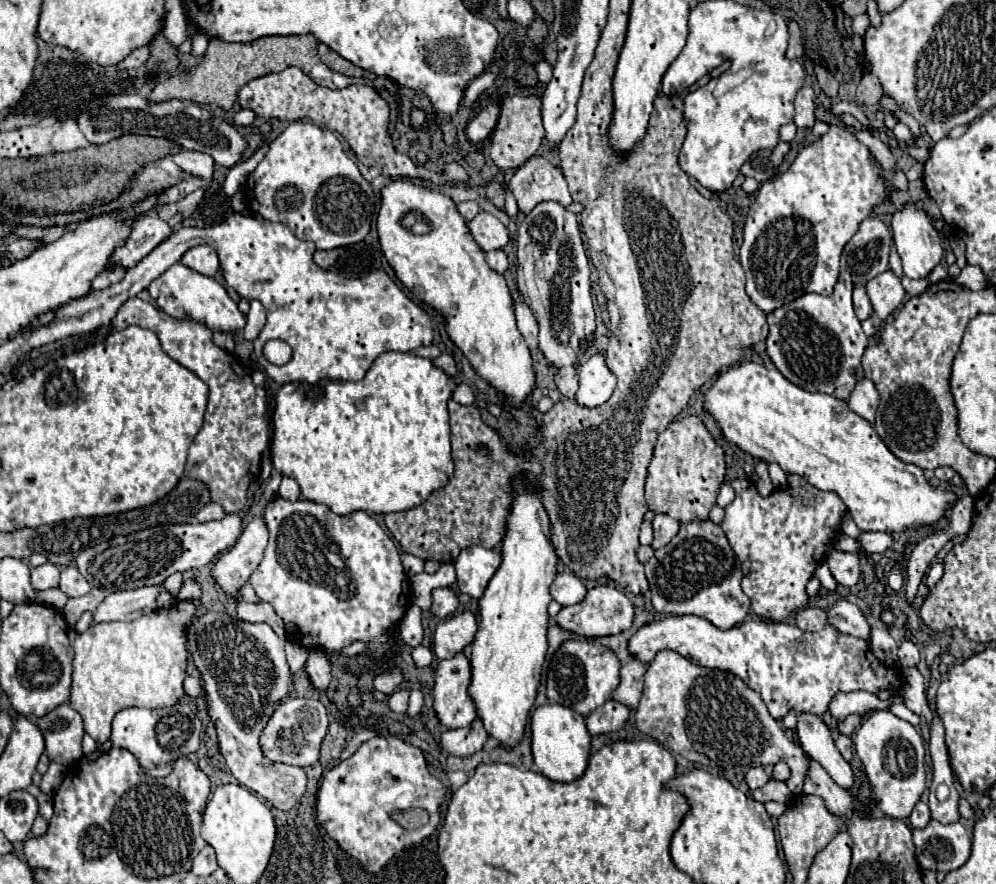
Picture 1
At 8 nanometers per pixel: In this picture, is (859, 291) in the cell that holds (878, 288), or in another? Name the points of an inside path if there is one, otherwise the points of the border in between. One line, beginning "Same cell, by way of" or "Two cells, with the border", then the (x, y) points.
Two cells, with the border (861, 321), (867, 320), (868, 318), (871, 318), (874, 315), (874, 309), (871, 300), (869, 299), (865, 285)

